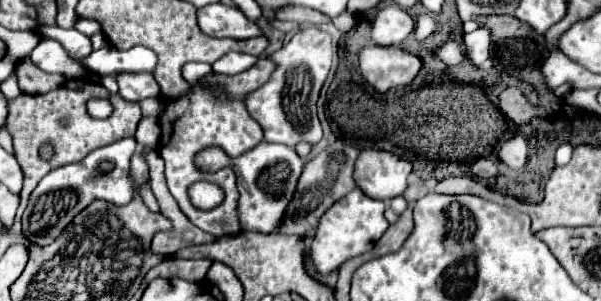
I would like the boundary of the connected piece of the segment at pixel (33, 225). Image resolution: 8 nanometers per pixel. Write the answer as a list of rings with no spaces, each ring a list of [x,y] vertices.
[[[126,137],[98,151],[92,151],[80,163],[64,165],[50,171],[34,189],[28,207],[22,215],[22,233],[36,245],[48,245],[58,239],[58,235],[72,223],[72,219],[84,211],[92,201],[102,199],[118,207],[128,205],[136,193],[134,179],[130,177],[130,159],[136,151],[136,139]]]

